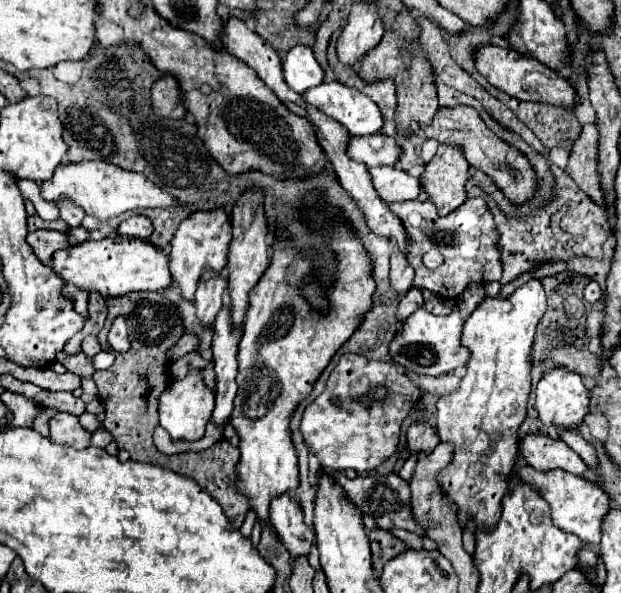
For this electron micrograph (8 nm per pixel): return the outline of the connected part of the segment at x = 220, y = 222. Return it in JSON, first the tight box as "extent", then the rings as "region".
{"extent":[170,209,232,301],"region":[[[224,209],[214,211],[196,211],[188,215],[180,225],[176,235],[170,241],[170,271],[172,281],[182,289],[182,295],[190,301],[194,301],[194,291],[198,287],[200,273],[210,267],[212,271],[220,273],[224,265],[228,263],[228,245],[232,241],[232,227],[230,227],[230,215]]]}

